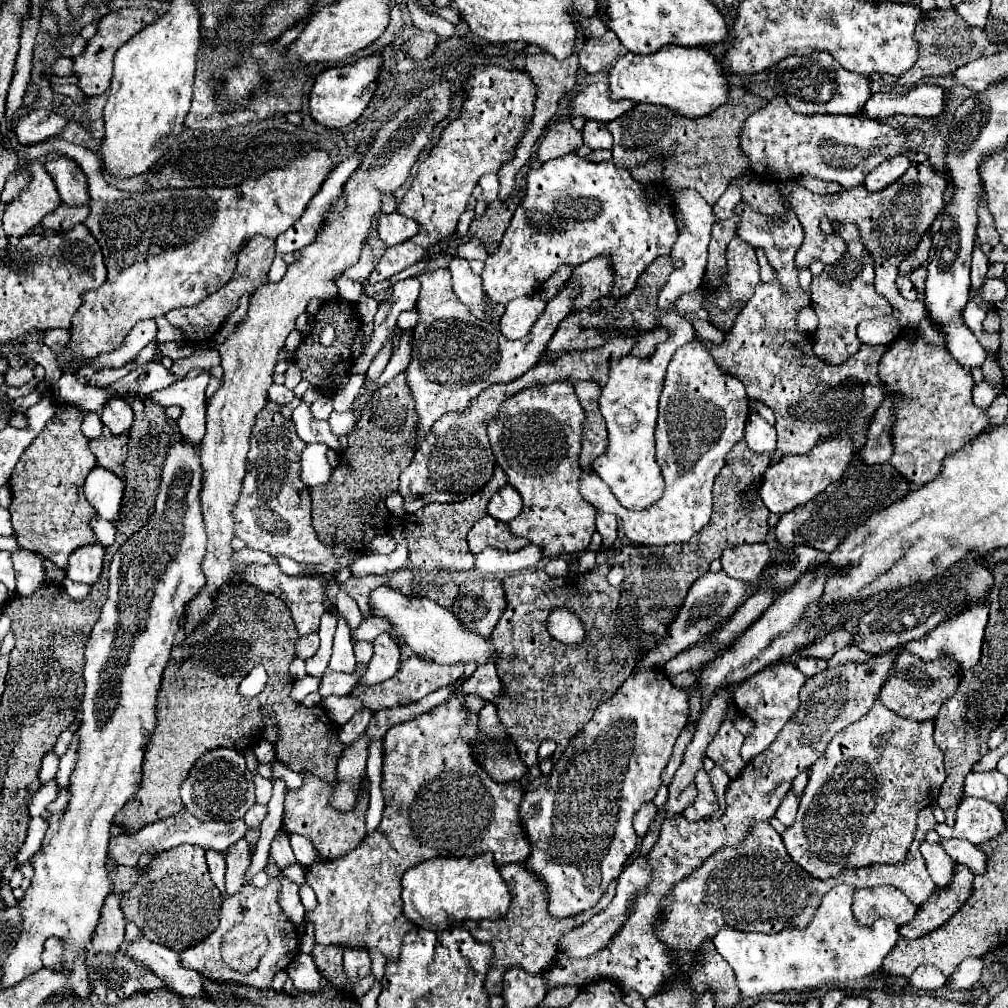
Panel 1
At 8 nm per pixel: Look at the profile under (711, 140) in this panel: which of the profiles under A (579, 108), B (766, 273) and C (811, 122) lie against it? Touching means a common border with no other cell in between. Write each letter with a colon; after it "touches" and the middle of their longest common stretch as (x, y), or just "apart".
A: touches (622, 114)
B: apart
C: touches (741, 131)

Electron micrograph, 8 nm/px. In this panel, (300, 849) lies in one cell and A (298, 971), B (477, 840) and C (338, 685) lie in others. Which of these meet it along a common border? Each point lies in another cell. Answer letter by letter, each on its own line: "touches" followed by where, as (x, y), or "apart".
A: apart
B: touches (313, 864)
C: apart

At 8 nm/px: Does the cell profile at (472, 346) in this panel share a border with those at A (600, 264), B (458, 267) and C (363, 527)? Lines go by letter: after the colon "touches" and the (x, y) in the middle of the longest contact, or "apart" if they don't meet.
A: touches (578, 294)
B: touches (466, 304)
C: touches (414, 405)

